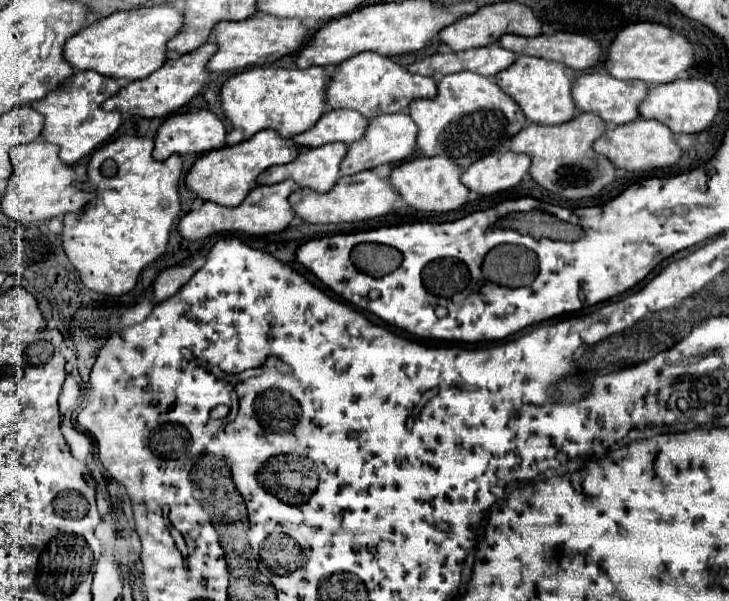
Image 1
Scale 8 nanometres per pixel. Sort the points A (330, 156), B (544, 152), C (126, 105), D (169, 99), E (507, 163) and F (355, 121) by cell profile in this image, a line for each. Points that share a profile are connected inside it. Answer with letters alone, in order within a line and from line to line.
A
B
C D
E
F

